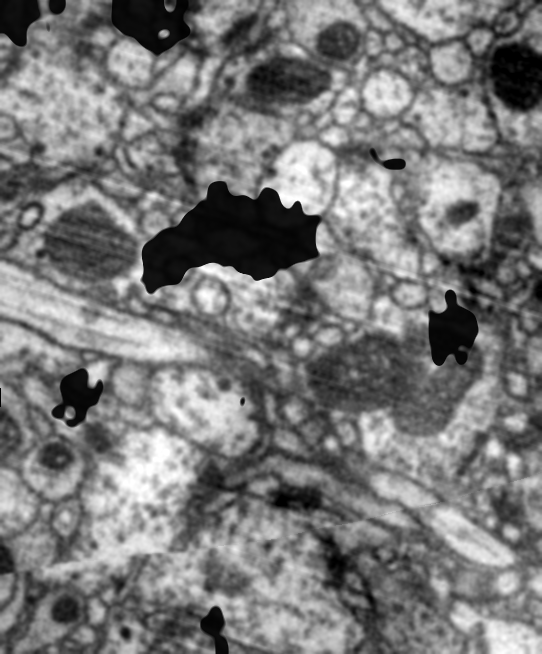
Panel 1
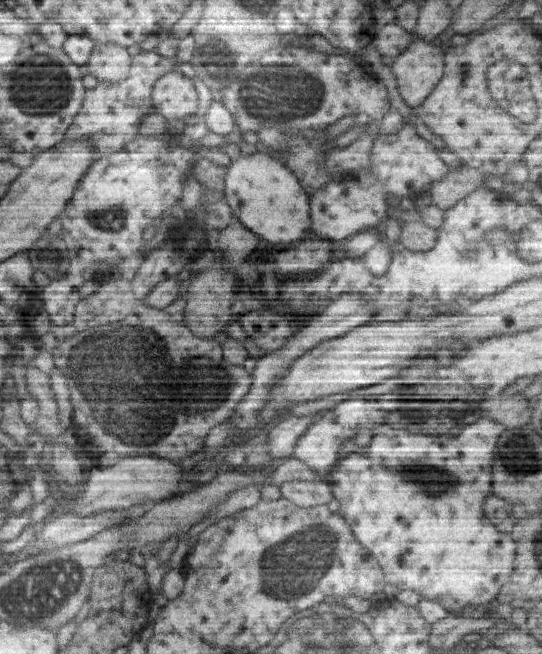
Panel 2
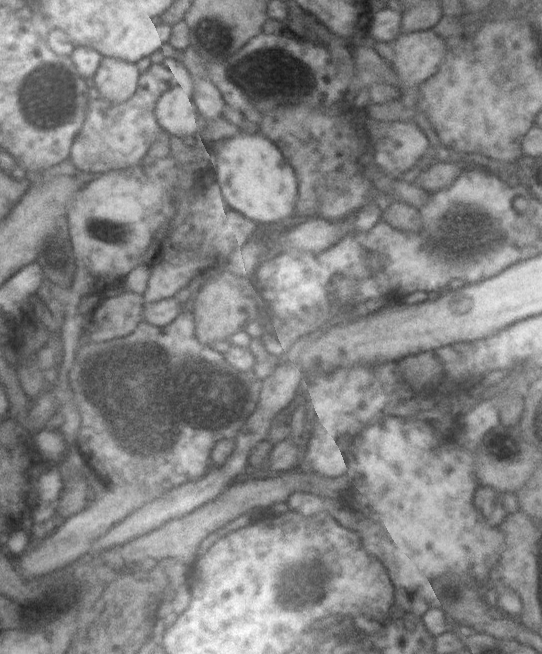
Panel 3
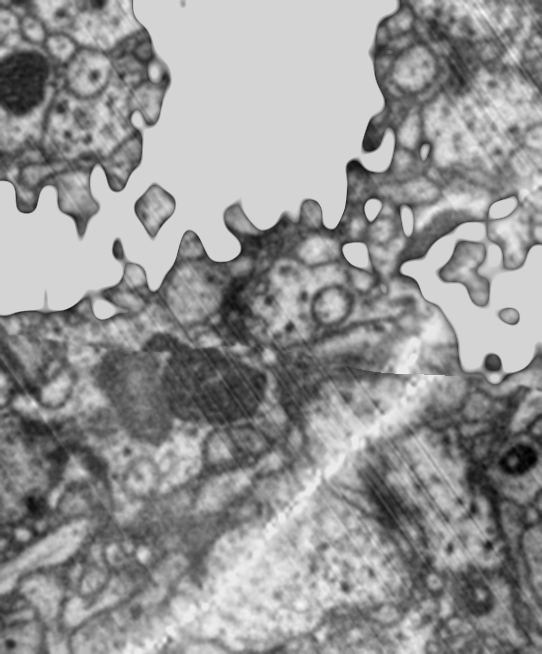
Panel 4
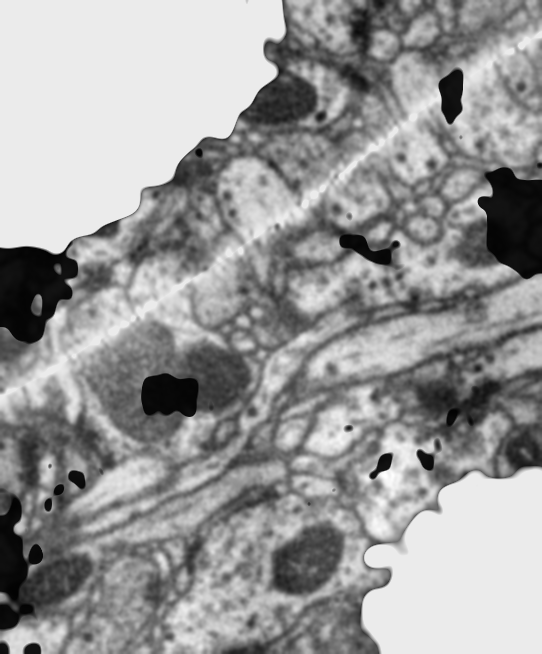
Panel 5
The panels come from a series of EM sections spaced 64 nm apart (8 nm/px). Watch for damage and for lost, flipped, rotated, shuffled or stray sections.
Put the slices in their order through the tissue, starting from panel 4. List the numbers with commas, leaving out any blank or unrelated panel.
4, 1, 3, 5, 2

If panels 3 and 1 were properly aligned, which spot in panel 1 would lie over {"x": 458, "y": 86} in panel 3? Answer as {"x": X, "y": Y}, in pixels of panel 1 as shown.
{"x": 95, "y": 95}

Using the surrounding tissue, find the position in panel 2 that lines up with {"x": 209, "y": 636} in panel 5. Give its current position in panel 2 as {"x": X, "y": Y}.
{"x": 200, "y": 641}

